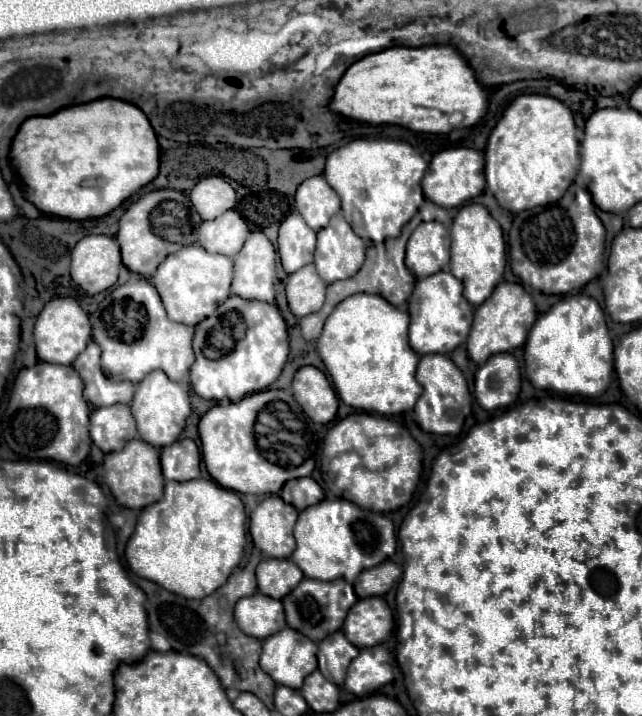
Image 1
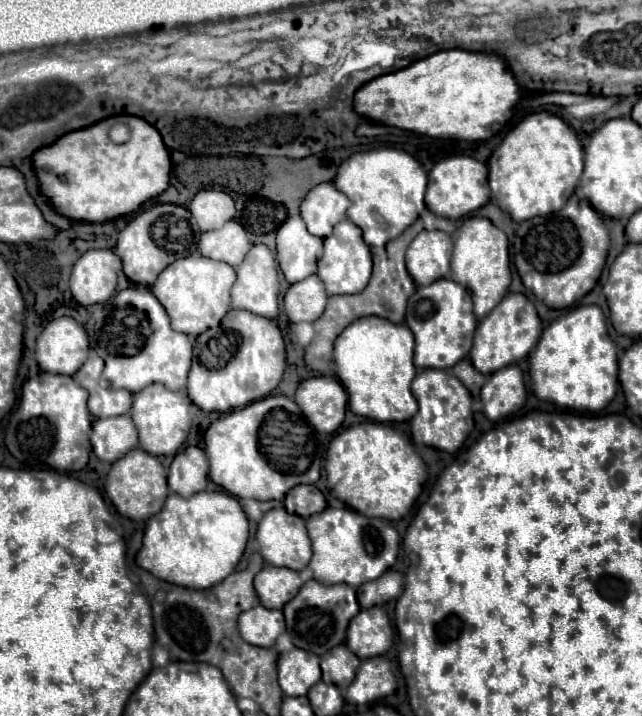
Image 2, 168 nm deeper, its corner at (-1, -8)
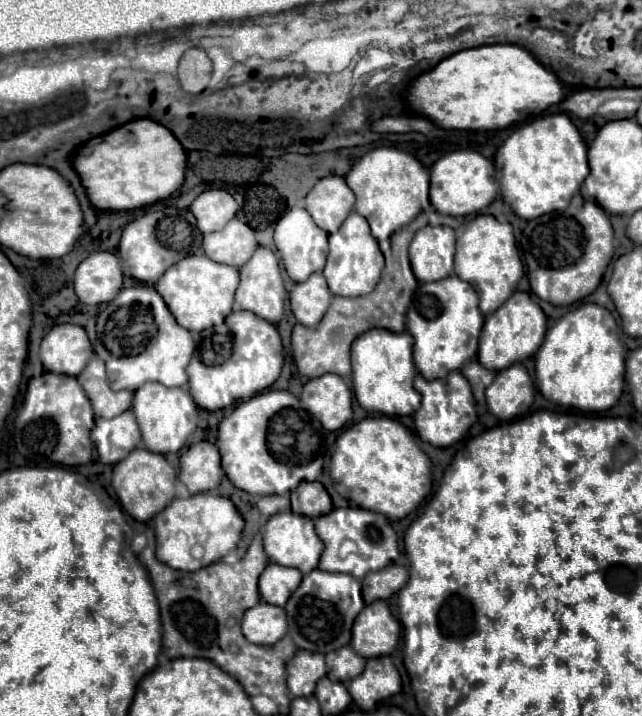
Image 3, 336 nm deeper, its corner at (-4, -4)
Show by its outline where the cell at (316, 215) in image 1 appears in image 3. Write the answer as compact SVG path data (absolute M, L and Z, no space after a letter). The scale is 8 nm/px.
M341 176L321 178L305 196L305 210L315 224L329 234L339 230L343 220L351 214L353 204L355 194Z

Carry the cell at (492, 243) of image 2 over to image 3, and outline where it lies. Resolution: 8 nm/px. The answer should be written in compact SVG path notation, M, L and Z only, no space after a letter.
M479 214L469 220L457 234L455 274L475 288L479 308L485 316L495 312L513 294L519 278L523 276L523 264L515 246L511 224L501 224L489 214Z

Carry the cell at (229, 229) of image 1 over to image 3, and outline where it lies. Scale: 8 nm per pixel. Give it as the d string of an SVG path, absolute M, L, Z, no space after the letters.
M235 217L223 230L203 236L203 250L215 262L241 268L259 246L275 252L274 225L267 228L271 229L253 229Z

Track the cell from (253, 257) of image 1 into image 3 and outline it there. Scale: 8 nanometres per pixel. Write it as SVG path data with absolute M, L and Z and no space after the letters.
M259 246L251 260L241 268L241 282L235 292L235 304L241 310L249 310L261 318L265 318L271 324L277 324L283 318L285 310L285 286L281 278L281 268L279 268L279 258L275 256L273 250Z

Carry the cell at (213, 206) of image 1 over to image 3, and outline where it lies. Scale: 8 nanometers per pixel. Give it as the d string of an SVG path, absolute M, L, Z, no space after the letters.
M207 190L195 198L191 212L197 218L197 228L207 234L223 228L237 214L235 198L225 190Z

